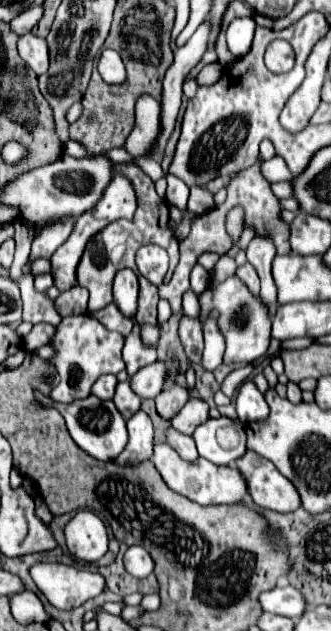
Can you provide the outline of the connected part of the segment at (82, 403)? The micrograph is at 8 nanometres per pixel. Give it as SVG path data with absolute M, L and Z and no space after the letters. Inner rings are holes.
M88 396L86 400L74 400L72 404L62 404L58 408L58 412L64 416L66 426L70 430L70 436L74 438L74 442L84 452L94 456L96 460L114 460L122 452L122 448L126 446L126 440L128 440L126 420L114 408L112 400L102 402L96 396Z

